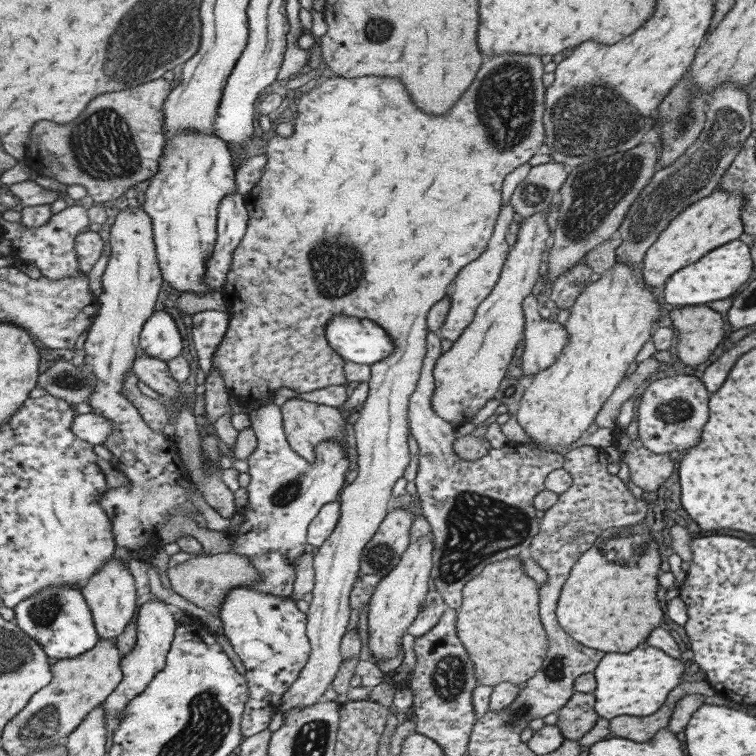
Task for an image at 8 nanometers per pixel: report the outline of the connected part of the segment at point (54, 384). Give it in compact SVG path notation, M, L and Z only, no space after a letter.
M60 359L52 367L39 375L35 387L44 388L48 395L61 398L74 407L80 404L80 402L89 402L90 397L95 391L95 384L96 378L94 378L94 373L88 363L85 362L84 364L77 365L73 364L72 361Z

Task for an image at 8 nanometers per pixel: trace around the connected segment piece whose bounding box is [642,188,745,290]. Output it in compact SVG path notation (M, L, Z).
M716 188L708 196L682 210L661 232L656 242L646 251L642 262L642 274L653 290L665 282L677 270L691 265L716 247L728 244L744 234L743 208L745 196L734 191Z

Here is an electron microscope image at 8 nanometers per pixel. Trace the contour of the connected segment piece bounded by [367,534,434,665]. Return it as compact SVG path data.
M433 534L424 535L411 542L401 554L396 566L387 575L381 577L373 596L370 598L368 614L368 648L379 662L387 662L396 657L402 649L402 636L416 620L419 610L431 589L431 572L433 565L434 541Z

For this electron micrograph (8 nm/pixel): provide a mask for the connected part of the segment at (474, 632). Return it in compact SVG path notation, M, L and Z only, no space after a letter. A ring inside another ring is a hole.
M517 556L486 565L462 590L457 637L474 665L478 685L522 684L532 678L548 654L548 639L538 616L538 584L528 580Z

